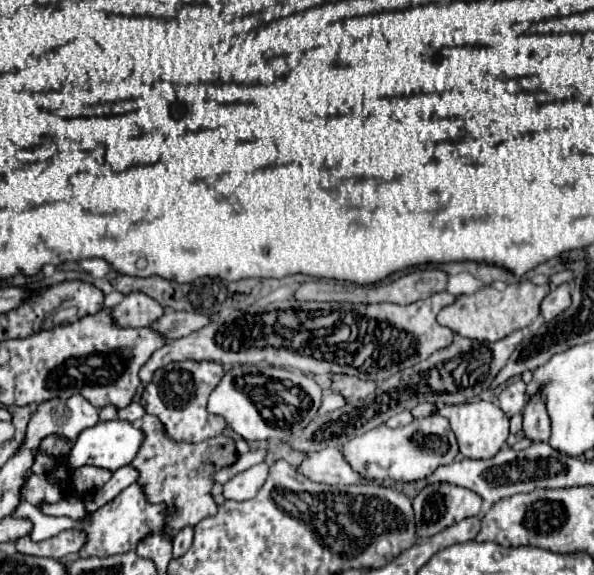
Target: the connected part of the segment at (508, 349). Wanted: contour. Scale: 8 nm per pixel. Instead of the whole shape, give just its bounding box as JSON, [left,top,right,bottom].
[485,331,523,389]

